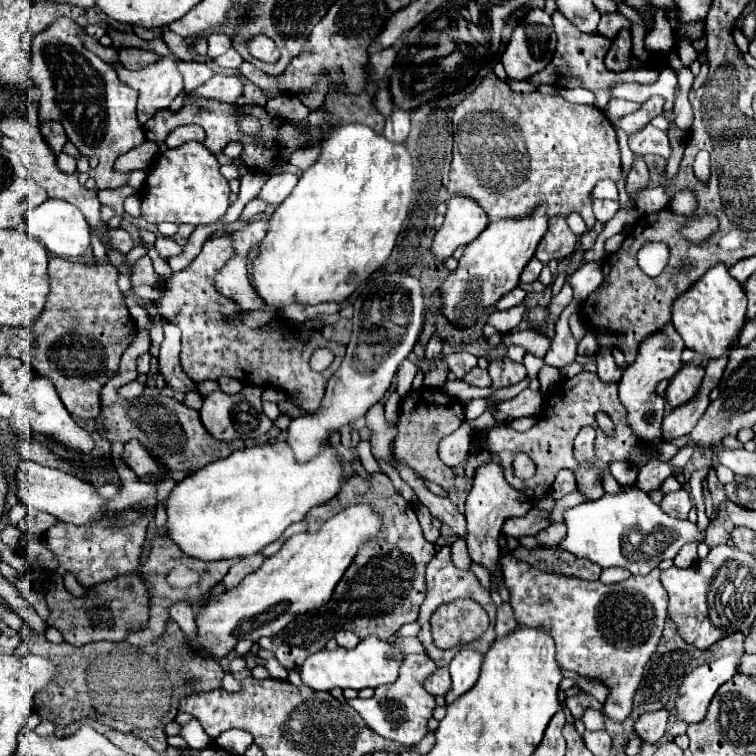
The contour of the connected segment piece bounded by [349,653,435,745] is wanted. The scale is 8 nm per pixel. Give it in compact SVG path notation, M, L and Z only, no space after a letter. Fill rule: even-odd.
M405 655L399 677L391 685L381 685L375 689L371 699L351 699L349 705L365 719L365 725L377 735L397 741L401 745L417 745L427 733L427 721L435 709L435 697L423 689L423 677L429 677L435 671L435 663L425 655Z

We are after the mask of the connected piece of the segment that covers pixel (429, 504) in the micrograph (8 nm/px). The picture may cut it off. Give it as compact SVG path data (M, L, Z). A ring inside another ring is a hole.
M407 469L397 471L403 477L403 481L407 481L409 487L417 493L419 501L429 509L429 513L443 525L447 525L459 539L465 539L465 517L463 513L459 513L457 505L447 497L435 497L433 493L429 493L429 489L425 489L423 485L423 479L415 477L415 473L407 473Z

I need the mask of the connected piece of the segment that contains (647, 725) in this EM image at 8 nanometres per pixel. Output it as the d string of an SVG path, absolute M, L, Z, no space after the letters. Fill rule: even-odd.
M659 709L655 713L647 713L647 715L641 715L637 721L635 721L635 731L637 735L655 745L663 733L665 733L665 727L667 727L667 719L669 719L669 711L667 709Z

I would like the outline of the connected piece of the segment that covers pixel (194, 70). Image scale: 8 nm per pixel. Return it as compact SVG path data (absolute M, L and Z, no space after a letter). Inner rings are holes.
M193 61L193 63L179 63L179 71L183 73L183 79L185 79L185 91L193 91L197 89L199 85L203 85L209 77L211 77L211 69L205 65L205 63L199 63L199 61Z

